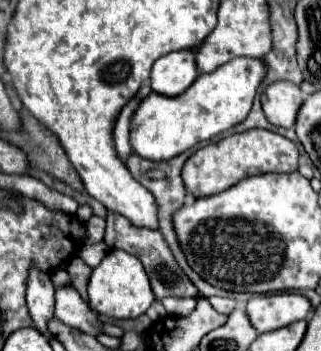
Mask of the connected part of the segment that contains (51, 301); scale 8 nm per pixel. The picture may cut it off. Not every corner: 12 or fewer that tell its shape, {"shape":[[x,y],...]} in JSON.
{"shape":[[29,270],[27,308],[39,332],[55,310],[55,286],[47,272]]}

